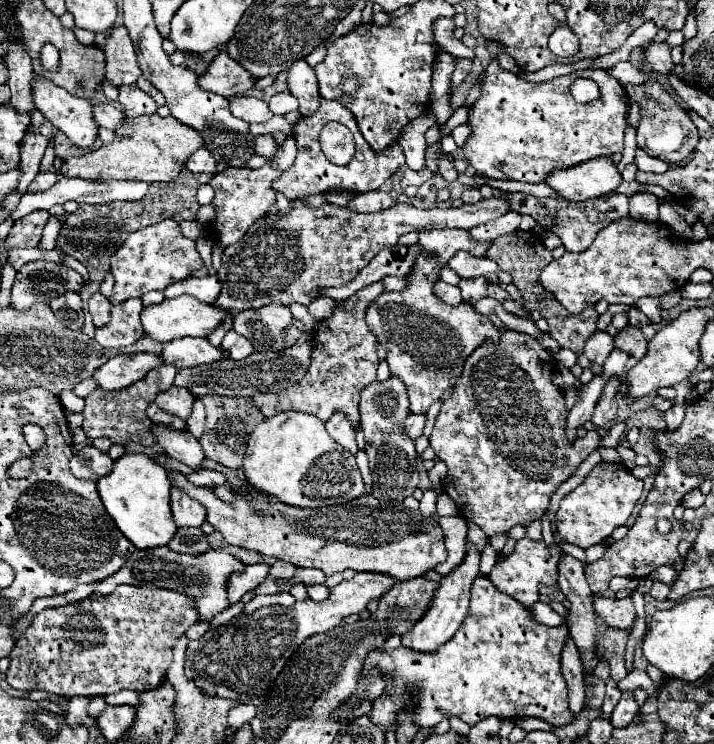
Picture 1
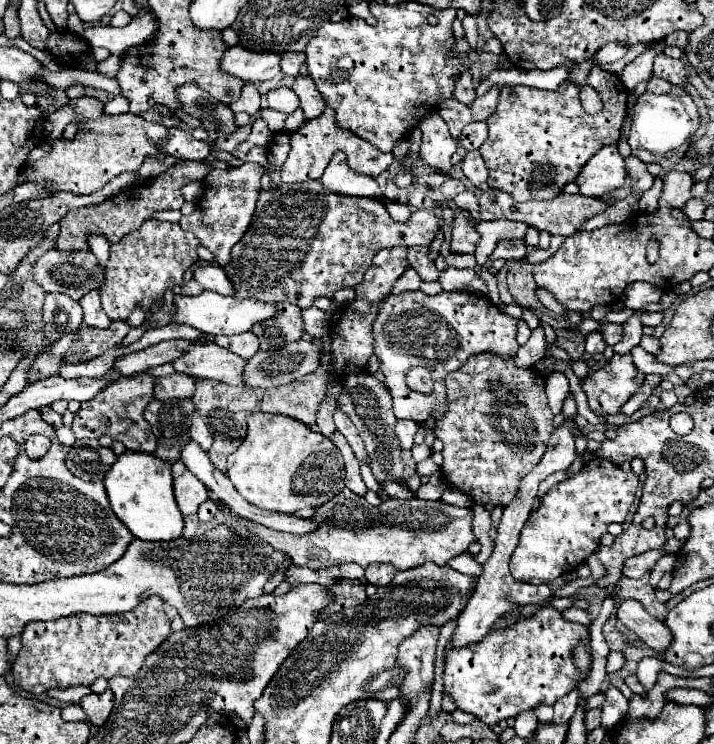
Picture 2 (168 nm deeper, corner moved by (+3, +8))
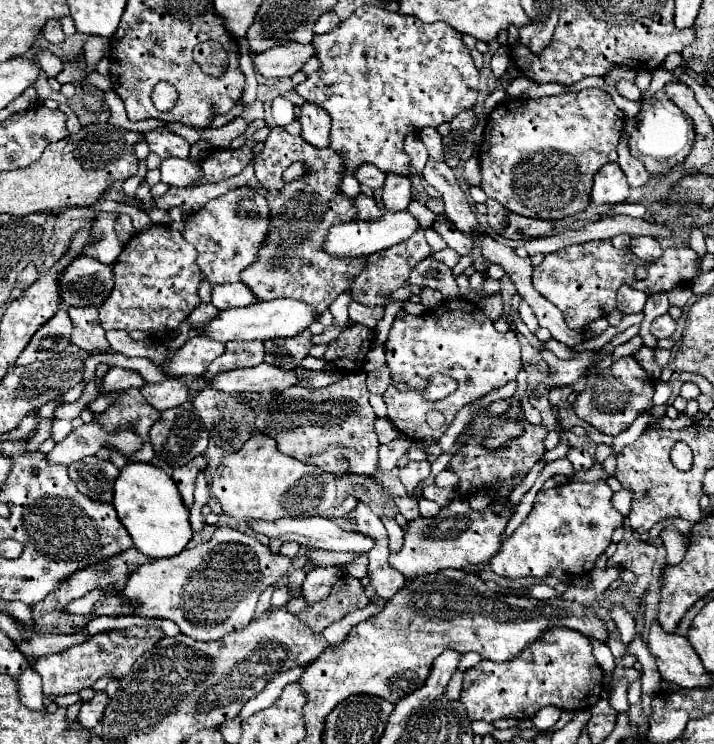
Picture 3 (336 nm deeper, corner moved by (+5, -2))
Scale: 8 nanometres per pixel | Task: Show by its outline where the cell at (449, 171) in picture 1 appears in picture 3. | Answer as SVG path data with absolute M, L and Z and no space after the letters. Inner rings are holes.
M426 127L424 131L420 131L420 139L424 141L424 145L426 145L432 159L444 161L442 159L442 137L434 127Z

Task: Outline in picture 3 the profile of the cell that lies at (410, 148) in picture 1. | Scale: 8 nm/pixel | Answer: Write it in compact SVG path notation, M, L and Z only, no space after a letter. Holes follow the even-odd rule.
M388 175L382 187L382 203L386 211L404 211L412 199L410 179L402 175Z

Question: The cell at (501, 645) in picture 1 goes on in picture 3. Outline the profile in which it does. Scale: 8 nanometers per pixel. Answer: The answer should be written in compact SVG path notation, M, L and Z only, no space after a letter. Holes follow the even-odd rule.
M556 627L556 631L544 633L544 639L532 643L514 661L494 663L484 659L476 667L464 673L462 703L468 709L472 721L484 719L488 723L512 717L512 719L532 719L542 707L554 705L564 711L590 709L600 699L600 683L604 681L604 671L592 655L592 643L578 631L568 631Z

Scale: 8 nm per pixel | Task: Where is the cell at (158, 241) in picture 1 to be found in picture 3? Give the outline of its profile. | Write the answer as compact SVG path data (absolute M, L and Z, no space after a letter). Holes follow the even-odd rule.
M150 227L136 233L114 263L116 285L100 307L100 325L122 331L146 331L164 339L180 327L192 309L200 305L198 287L202 273L196 265L196 249L170 227Z

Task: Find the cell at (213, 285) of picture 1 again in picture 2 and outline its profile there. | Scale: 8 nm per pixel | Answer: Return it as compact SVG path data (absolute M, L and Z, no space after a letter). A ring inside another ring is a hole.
M202 267L194 271L194 279L198 281L198 285L206 291L214 291L220 295L232 295L234 289L224 273L222 267Z

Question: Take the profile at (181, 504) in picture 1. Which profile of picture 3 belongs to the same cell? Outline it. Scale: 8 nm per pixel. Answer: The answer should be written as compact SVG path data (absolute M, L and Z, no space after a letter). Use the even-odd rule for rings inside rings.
M200 455L200 457L190 459L186 465L178 467L178 469L172 473L172 477L174 477L174 481L176 481L178 489L180 489L180 495L182 495L186 507L192 505L192 493L194 493L194 483L196 483L198 471L200 471L200 469L206 469L206 465L208 465L206 457Z

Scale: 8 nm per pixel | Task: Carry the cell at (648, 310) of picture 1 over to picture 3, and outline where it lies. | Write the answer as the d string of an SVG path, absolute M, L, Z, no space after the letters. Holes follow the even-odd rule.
M630 285L620 287L620 291L618 291L616 297L618 297L618 299L616 299L616 301L618 301L618 311L620 311L622 315L642 313L644 303L646 303L646 299L648 299L648 295L636 291L636 289L630 287Z

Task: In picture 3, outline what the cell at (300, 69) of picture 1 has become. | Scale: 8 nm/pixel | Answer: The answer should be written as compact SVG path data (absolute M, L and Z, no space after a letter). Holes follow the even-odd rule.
M304 103L302 105L302 115L300 115L300 125L302 125L302 139L308 141L314 147L328 147L330 145L330 119L328 113L314 103Z

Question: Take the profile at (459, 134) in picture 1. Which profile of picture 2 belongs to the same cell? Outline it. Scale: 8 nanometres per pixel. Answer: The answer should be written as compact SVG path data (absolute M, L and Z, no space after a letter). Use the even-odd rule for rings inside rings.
M468 123L464 129L462 129L462 135L460 135L460 143L470 151L470 149L478 149L488 137L488 129L486 129L486 123Z

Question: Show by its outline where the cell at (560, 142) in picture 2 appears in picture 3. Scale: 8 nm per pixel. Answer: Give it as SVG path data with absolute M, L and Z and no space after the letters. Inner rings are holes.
M584 89L580 93L562 93L542 99L506 99L494 107L484 129L484 139L480 145L480 187L490 199L500 201L508 211L522 217L546 221L572 217L590 205L592 179L596 171L602 165L618 159L616 145L624 124L624 113L602 89Z

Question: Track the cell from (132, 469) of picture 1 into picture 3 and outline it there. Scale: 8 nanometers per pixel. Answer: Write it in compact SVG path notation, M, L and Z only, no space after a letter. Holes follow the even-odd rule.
M128 463L114 487L114 509L126 531L130 533L134 547L154 559L178 555L192 539L192 529L188 521L188 509L184 507L182 495L168 473L152 467L150 463Z

